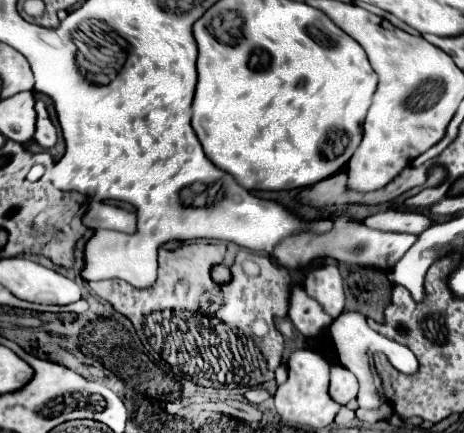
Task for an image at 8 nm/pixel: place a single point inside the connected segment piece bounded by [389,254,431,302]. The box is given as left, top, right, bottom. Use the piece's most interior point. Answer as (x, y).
(410, 272)

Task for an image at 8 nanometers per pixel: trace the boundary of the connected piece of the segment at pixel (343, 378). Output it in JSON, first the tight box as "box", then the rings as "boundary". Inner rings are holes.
{"box":[329,364,357,404],"boundary":[[[335,364],[331,368],[329,394],[337,404],[347,404],[357,396],[357,378],[347,368]]]}

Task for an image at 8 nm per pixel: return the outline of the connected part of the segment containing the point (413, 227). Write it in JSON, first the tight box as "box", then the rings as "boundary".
{"box":[365,212,431,234],"boundary":[[[377,212],[369,218],[365,218],[365,224],[375,230],[383,232],[407,232],[407,234],[421,234],[431,226],[431,218],[423,216],[419,212]]]}

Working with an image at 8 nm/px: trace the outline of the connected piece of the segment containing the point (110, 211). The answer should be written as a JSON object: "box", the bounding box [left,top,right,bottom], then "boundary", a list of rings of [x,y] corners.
{"box":[83,202,135,234],"boundary":[[[91,202],[89,210],[83,216],[83,224],[93,230],[119,230],[125,234],[135,234],[135,214],[115,208],[105,202]]]}

